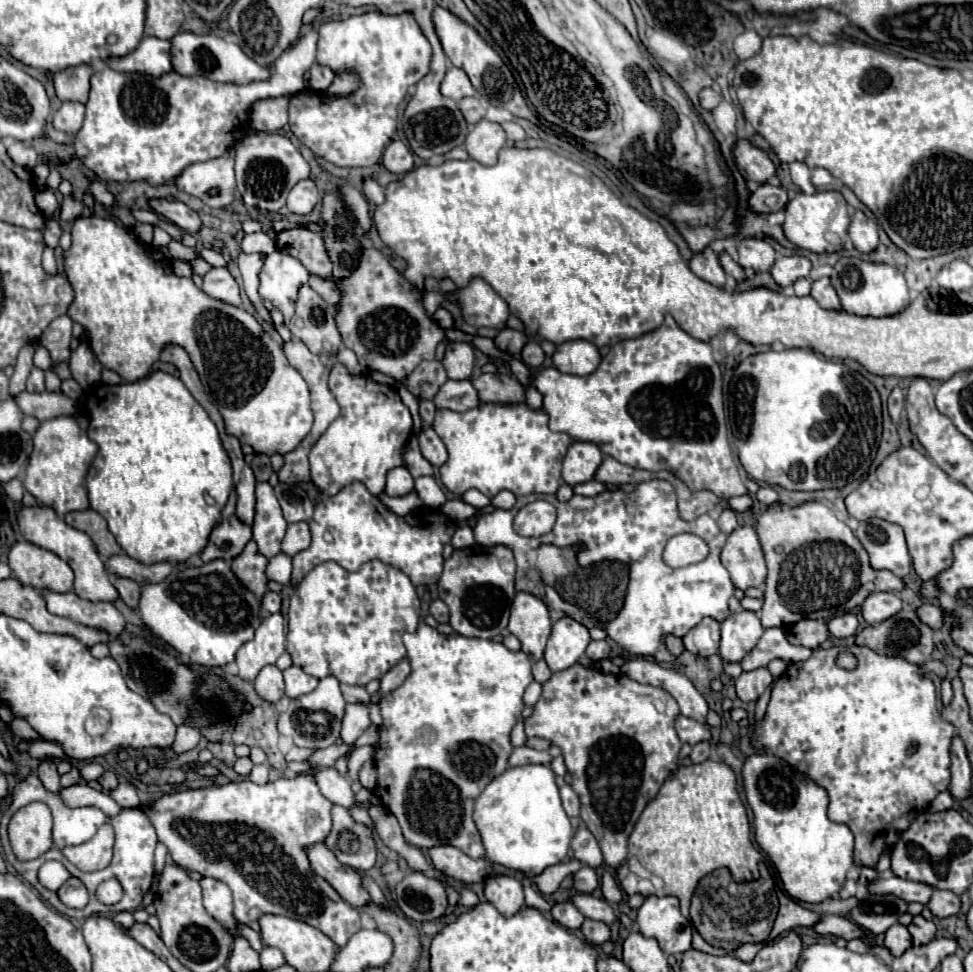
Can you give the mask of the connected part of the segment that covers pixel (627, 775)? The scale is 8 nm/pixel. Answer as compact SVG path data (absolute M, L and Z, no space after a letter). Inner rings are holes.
M574 664L572 668L554 672L542 684L542 696L536 702L532 716L526 720L526 736L550 740L562 750L566 768L572 774L572 788L582 802L580 818L598 840L604 854L604 864L614 870L626 862L628 838L640 814L658 794L672 768L678 766L678 752L682 748L682 742L674 730L674 720L678 714L680 708L676 700L662 688L640 684L624 674L612 676L602 674L596 668Z

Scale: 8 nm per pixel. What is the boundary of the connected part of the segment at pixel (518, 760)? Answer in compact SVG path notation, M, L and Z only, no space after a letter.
M520 746L512 750L512 756L508 760L510 766L524 766L524 764L550 764L552 756L548 752L540 752L528 746Z

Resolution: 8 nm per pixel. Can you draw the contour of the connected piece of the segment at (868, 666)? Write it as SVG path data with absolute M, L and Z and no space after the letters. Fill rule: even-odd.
M834 644L830 648L816 648L812 650L812 656L804 662L798 664L790 664L786 668L786 672L776 680L774 688L772 688L772 698L768 702L768 710L764 714L762 720L756 720L754 726L754 736L752 736L752 746L754 748L768 748L774 756L786 760L790 766L794 766L798 772L806 774L810 780L814 780L818 786L822 786L828 792L830 798L830 808L828 808L828 818L832 822L842 822L848 824L856 836L856 846L854 846L854 862L856 864L872 864L876 866L880 854L888 848L892 848L892 844L896 842L896 836L900 834L900 830L908 828L908 824L934 800L936 794L940 794L942 790L948 788L950 782L950 740L956 734L956 730L952 728L952 724L944 722L940 718L940 712L936 708L936 690L934 684L928 676L922 676L916 664L908 664L906 660L894 658L894 656L880 656L876 652L872 652L870 648L864 646L842 646L842 644ZM840 652L852 652L858 658L858 668L856 670L842 670L836 666L836 656ZM910 744L918 744L916 754L908 756L906 748Z

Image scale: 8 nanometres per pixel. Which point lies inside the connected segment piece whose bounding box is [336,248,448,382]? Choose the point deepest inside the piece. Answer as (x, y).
(381, 318)

